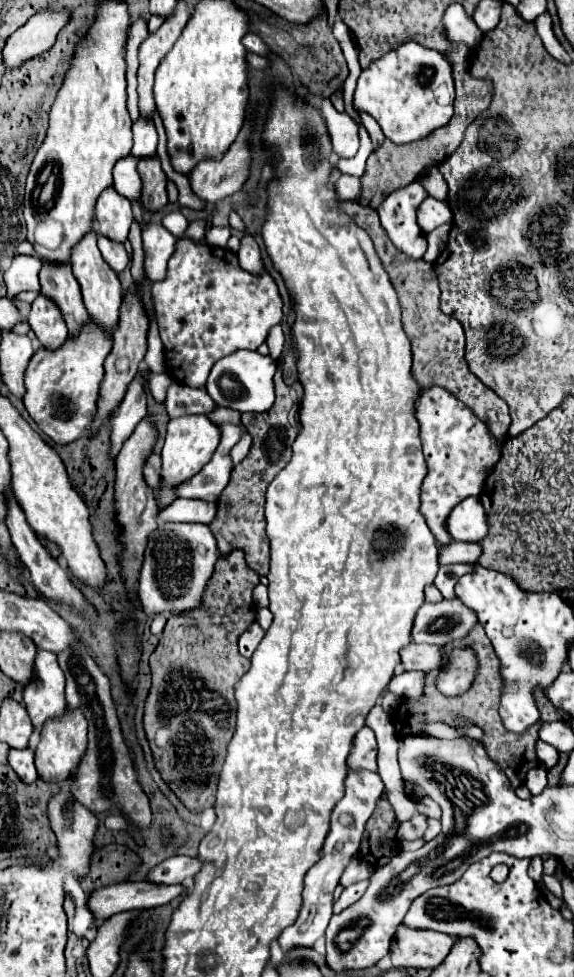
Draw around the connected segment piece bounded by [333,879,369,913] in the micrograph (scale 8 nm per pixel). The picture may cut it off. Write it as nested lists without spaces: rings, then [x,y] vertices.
[[[366,879],[352,884],[349,887],[345,887],[343,893],[341,893],[341,897],[339,897],[339,901],[335,901],[335,905],[333,905],[333,913],[341,913],[343,909],[347,909],[347,907],[351,907],[355,901],[359,901],[368,885],[369,879]]]

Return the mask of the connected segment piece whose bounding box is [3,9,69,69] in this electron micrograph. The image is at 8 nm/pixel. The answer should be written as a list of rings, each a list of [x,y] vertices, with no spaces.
[[[67,9],[59,11],[45,11],[33,15],[21,29],[17,29],[11,39],[7,41],[7,47],[3,49],[5,67],[19,67],[27,59],[37,57],[53,47],[59,31],[67,25],[69,13]]]

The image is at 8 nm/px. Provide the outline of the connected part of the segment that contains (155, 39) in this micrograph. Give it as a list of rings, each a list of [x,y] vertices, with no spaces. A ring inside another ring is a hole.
[[[183,1],[177,3],[177,11],[171,19],[167,19],[147,41],[139,47],[139,71],[137,71],[137,93],[139,93],[139,113],[143,119],[153,121],[155,117],[155,101],[153,101],[153,81],[155,69],[159,67],[161,59],[171,51],[175,41],[179,39],[185,23],[189,21],[187,5]]]

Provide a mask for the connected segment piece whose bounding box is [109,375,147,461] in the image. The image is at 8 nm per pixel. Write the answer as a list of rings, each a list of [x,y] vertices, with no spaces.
[[[137,375],[135,383],[131,383],[131,387],[127,389],[127,397],[119,405],[119,411],[111,421],[111,447],[109,447],[111,461],[117,459],[123,443],[131,437],[133,429],[147,413],[147,395],[143,385],[145,385],[145,379]]]

